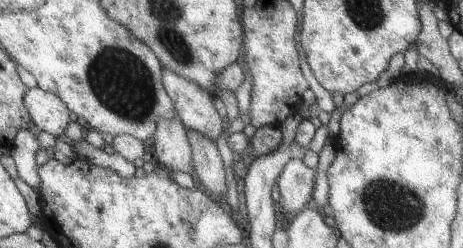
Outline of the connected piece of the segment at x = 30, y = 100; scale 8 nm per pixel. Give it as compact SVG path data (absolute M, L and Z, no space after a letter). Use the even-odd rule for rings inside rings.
M40 88L28 89L23 102L30 112L31 124L52 133L56 138L62 135L62 131L70 123L68 106L55 93Z

